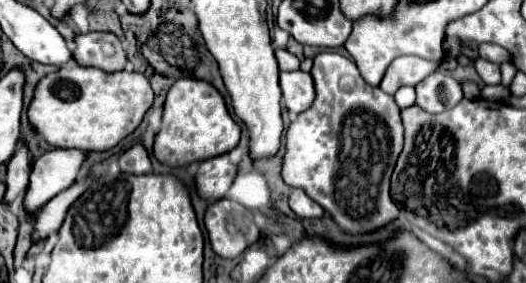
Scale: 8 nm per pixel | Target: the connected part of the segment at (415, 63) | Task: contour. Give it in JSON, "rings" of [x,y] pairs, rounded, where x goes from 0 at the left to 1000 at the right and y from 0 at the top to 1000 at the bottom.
{"rings":[[[755,201],[732,251],[721,307],[747,336],[766,300],[793,300],[812,258],[823,258],[831,244],[831,216],[812,216],[800,201]]]}

